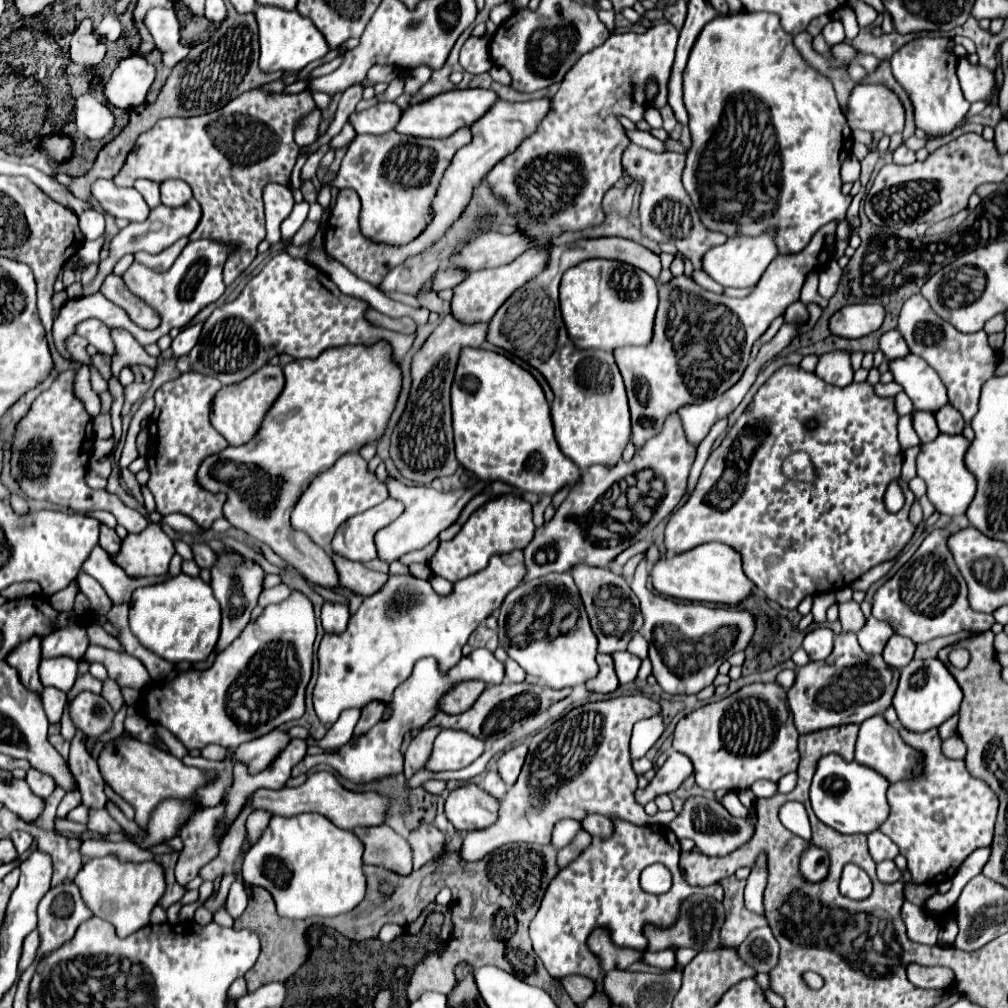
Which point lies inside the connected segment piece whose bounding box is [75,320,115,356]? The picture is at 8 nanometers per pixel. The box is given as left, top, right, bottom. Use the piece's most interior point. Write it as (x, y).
(95, 332)

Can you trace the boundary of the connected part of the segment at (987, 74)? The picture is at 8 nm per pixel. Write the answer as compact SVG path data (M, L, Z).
M961 58L957 66L957 76L959 76L959 84L961 84L965 100L977 102L977 100L991 98L993 104L997 104L997 94L993 92L993 72L991 70L979 64L971 66L967 58Z

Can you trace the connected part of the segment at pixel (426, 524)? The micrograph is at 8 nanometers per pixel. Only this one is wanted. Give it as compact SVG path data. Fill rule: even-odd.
M379 466L375 474L377 474L377 478L379 478L381 482L385 482L387 490L389 490L389 496L395 498L395 500L403 500L403 504L405 504L405 512L403 512L393 524L381 528L381 532L377 532L377 536L375 536L377 558L379 558L381 562L387 562L387 564L391 564L393 560L397 560L399 556L403 556L403 554L407 554L407 552L413 552L413 550L419 550L419 548L427 546L433 538L439 536L441 530L449 528L449 526L457 520L457 516L459 516L459 512L463 510L463 506L465 506L475 494L479 494L479 492L487 486L487 482L477 482L477 484L475 484L473 488L469 488L469 490L439 492L439 490L433 490L431 486L407 486L407 484L403 484L403 482L391 478L391 476L387 474L385 466Z

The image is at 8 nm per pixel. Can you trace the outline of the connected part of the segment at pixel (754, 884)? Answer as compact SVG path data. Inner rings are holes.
M765 856L757 858L757 866L751 870L751 876L747 878L747 886L745 886L745 906L755 912L765 916L765 908L763 908L763 890L765 890L765 882L767 882L767 872L765 872Z

